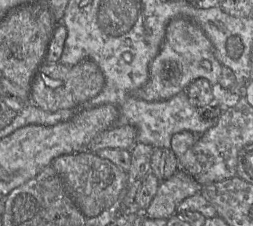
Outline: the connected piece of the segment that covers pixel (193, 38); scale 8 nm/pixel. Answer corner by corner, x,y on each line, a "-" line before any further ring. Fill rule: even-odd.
184,18
173,19
166,28
159,53
150,63
147,82
134,92
134,96
148,102
167,100
185,91
191,82
199,78
208,80
218,91
222,66
211,41
199,26

